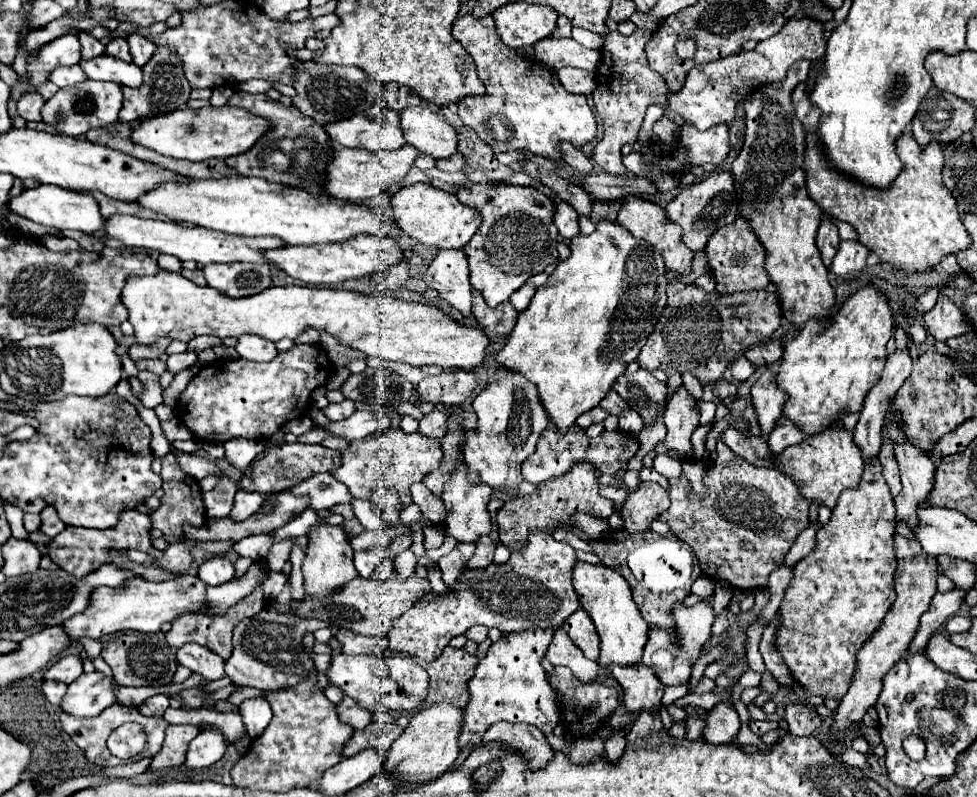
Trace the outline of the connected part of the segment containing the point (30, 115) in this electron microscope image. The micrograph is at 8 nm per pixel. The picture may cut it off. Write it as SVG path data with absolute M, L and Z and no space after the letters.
M25 93L17 101L17 111L25 121L41 121L43 105L45 105L45 99L39 93Z

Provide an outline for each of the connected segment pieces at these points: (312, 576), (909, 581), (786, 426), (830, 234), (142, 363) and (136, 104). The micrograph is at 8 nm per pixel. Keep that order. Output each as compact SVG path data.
M319 521L309 531L307 543L307 557L303 561L303 575L305 575L305 593L307 595L329 595L337 591L341 585L357 577L353 567L353 549L349 545L349 537L341 525L331 525L327 521Z
M895 537L895 557L897 557L897 571L895 571L897 599L891 605L889 613L885 615L883 623L879 625L877 633L873 633L873 637L861 647L861 653L857 653L857 673L853 675L853 685L849 687L847 695L841 699L835 715L835 725L831 727L831 731L835 733L835 741L841 739L841 731L847 731L853 725L857 725L865 715L865 711L877 703L877 697L883 689L885 673L899 659L905 657L905 651L915 637L919 617L929 609L929 603L937 593L939 563L935 557L929 557L927 553L923 553L923 549L917 543L905 541L905 537Z
M783 415L783 417L777 419L777 425L771 431L771 437L767 439L767 443L769 443L769 447L771 447L773 453L783 453L787 447L799 445L805 439L809 439L809 435L803 433L791 419L787 419Z
M827 217L823 219L819 231L817 231L817 249L821 253L823 263L829 267L835 253L837 253L837 245L839 245L839 233L837 233L837 225Z
M139 359L139 361L135 361L135 365L137 365L139 371L147 369L147 371L153 371L153 373L157 373L157 375L165 373L165 367L167 367L161 359Z
M159 45L153 57L141 69L143 69L143 83L139 87L123 87L123 107L119 111L119 121L137 121L141 117L165 115L187 107L191 85L185 77L183 63L177 53Z

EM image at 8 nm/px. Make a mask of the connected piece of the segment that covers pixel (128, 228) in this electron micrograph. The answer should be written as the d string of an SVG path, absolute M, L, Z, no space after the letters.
M111 215L105 219L103 233L111 239L121 241L127 249L149 249L157 253L173 255L181 261L195 261L197 265L209 263L235 263L235 261L249 261L249 263L265 263L261 255L263 249L283 247L283 241L277 237L245 237L245 235L231 235L223 231L213 231L205 227L183 227L179 223L155 221L155 219L139 219L131 215Z

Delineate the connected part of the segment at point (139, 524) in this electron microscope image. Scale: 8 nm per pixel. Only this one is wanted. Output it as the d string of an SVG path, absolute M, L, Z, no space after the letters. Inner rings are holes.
M125 509L125 511L121 511L117 525L109 527L109 529L65 527L65 531L61 531L49 543L49 557L67 573L73 573L75 577L83 577L85 573L91 573L93 569L97 569L103 561L111 561L109 551L137 549L137 551L153 553L155 547L149 543L149 529L151 529L151 521L147 515L143 515L135 509Z

